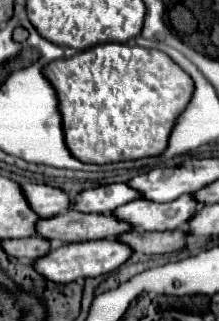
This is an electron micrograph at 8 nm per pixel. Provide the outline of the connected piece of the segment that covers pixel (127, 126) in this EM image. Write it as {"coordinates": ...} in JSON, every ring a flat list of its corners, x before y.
{"coordinates":[[101,43,79,51,69,59,51,61,45,67,45,77,57,91,63,117,63,133,69,151,83,163,115,163,125,159,155,157,167,149,175,121,193,97,193,79,169,55,157,49,129,47,125,43]]}

